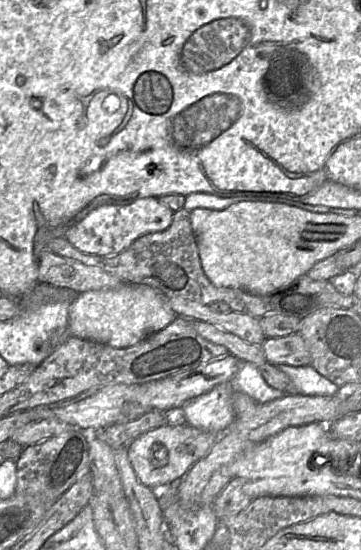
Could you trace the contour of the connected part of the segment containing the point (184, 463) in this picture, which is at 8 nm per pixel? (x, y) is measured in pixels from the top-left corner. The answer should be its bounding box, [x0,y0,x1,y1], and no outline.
[126,423,217,489]

